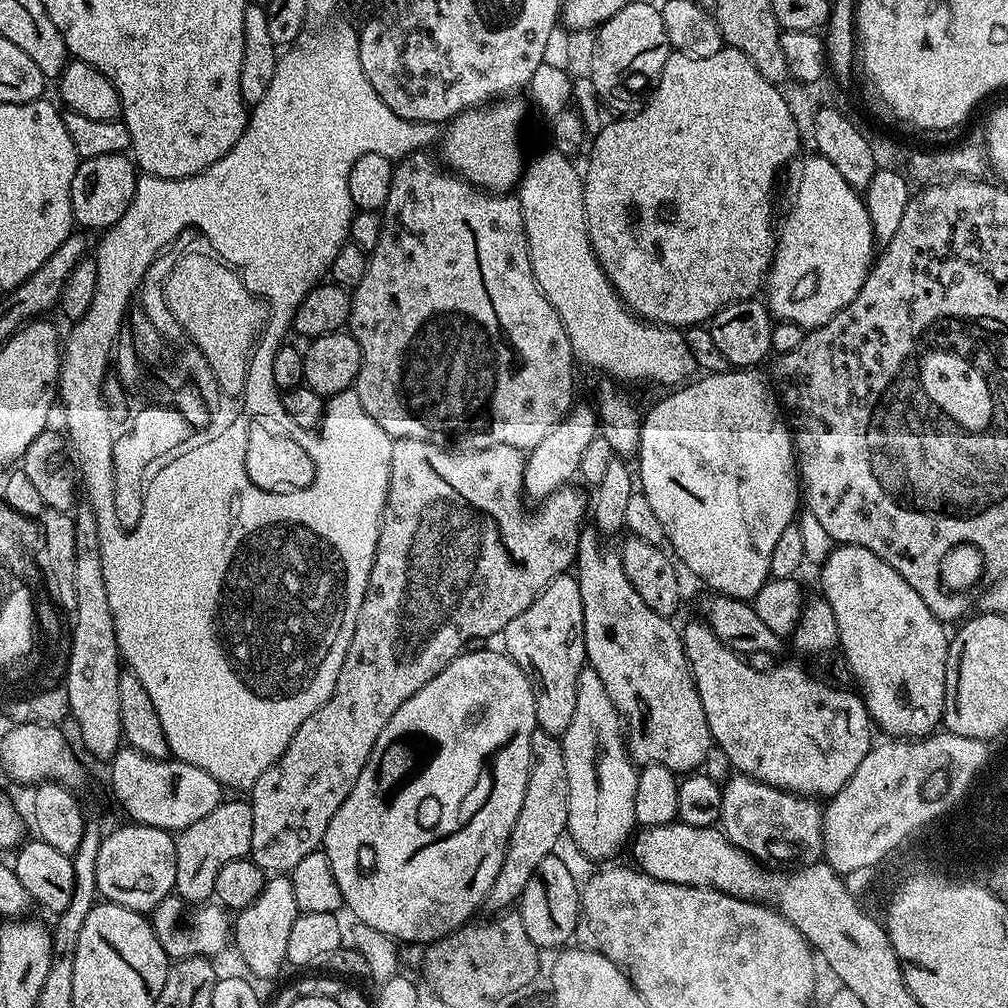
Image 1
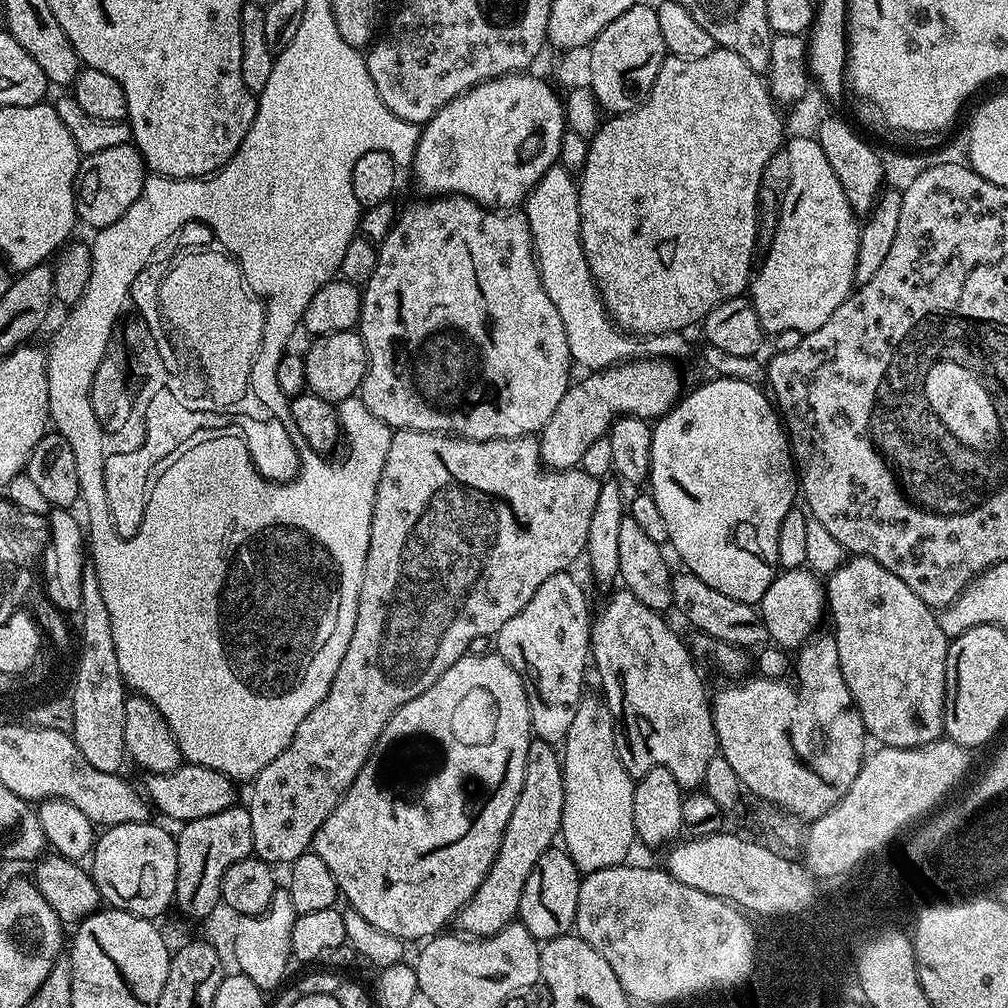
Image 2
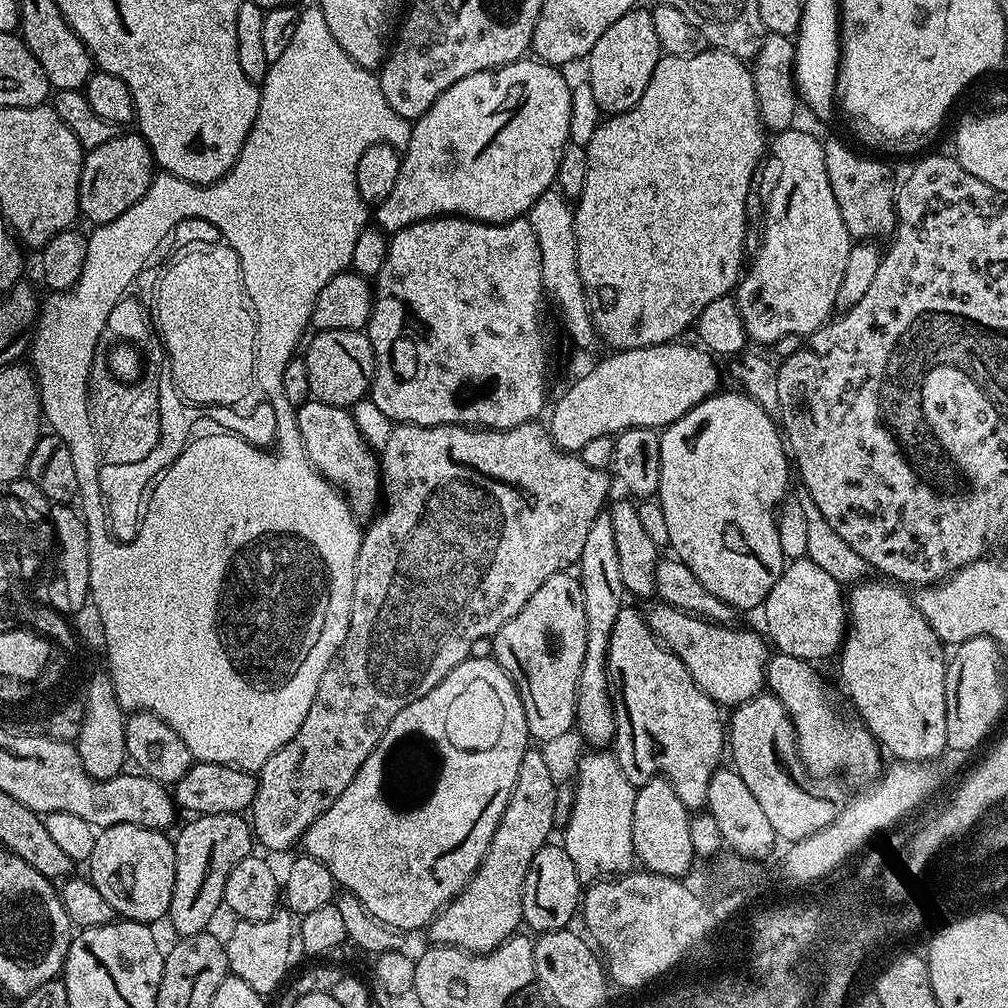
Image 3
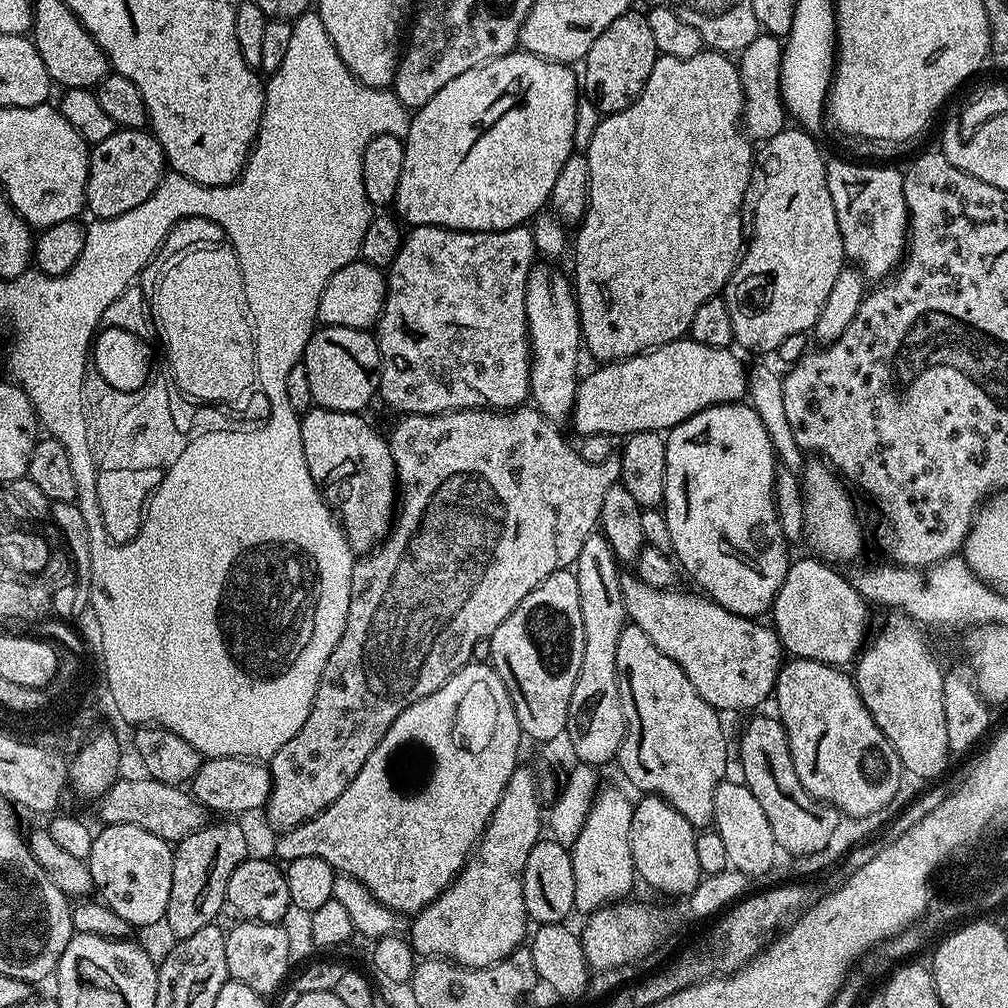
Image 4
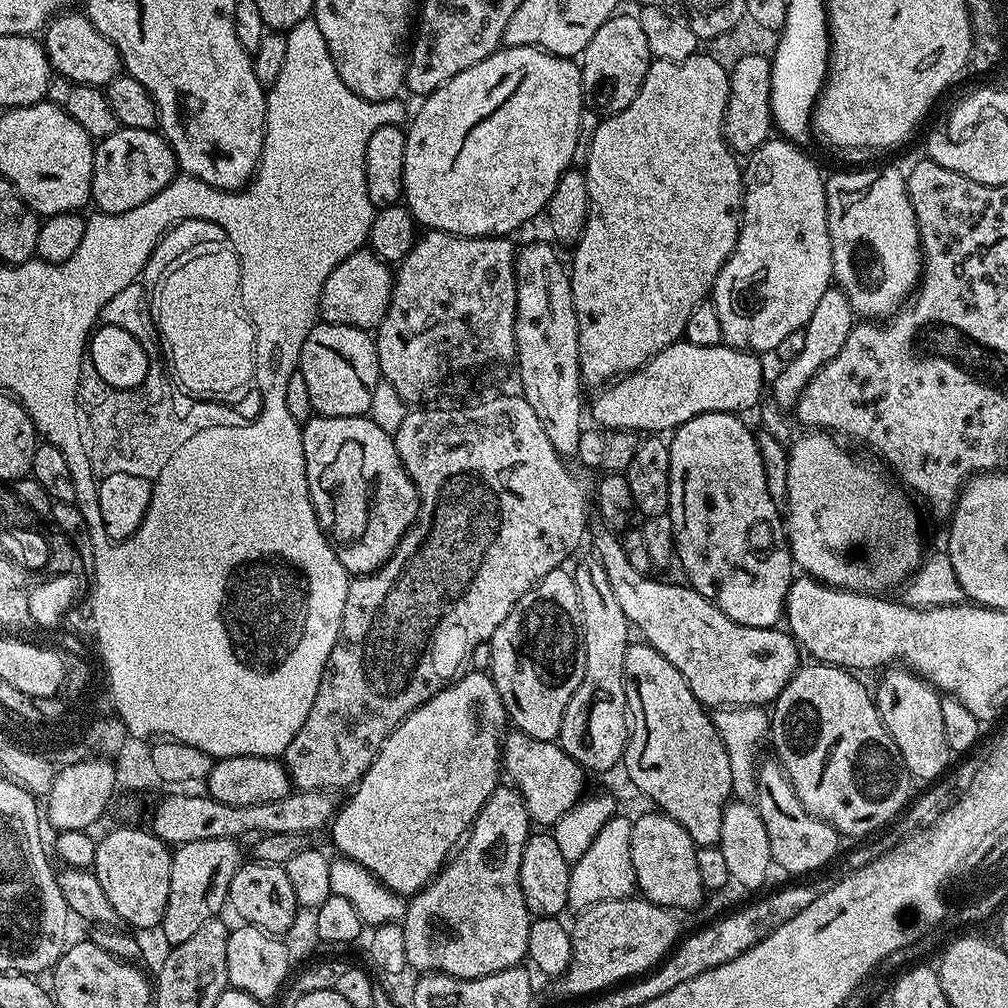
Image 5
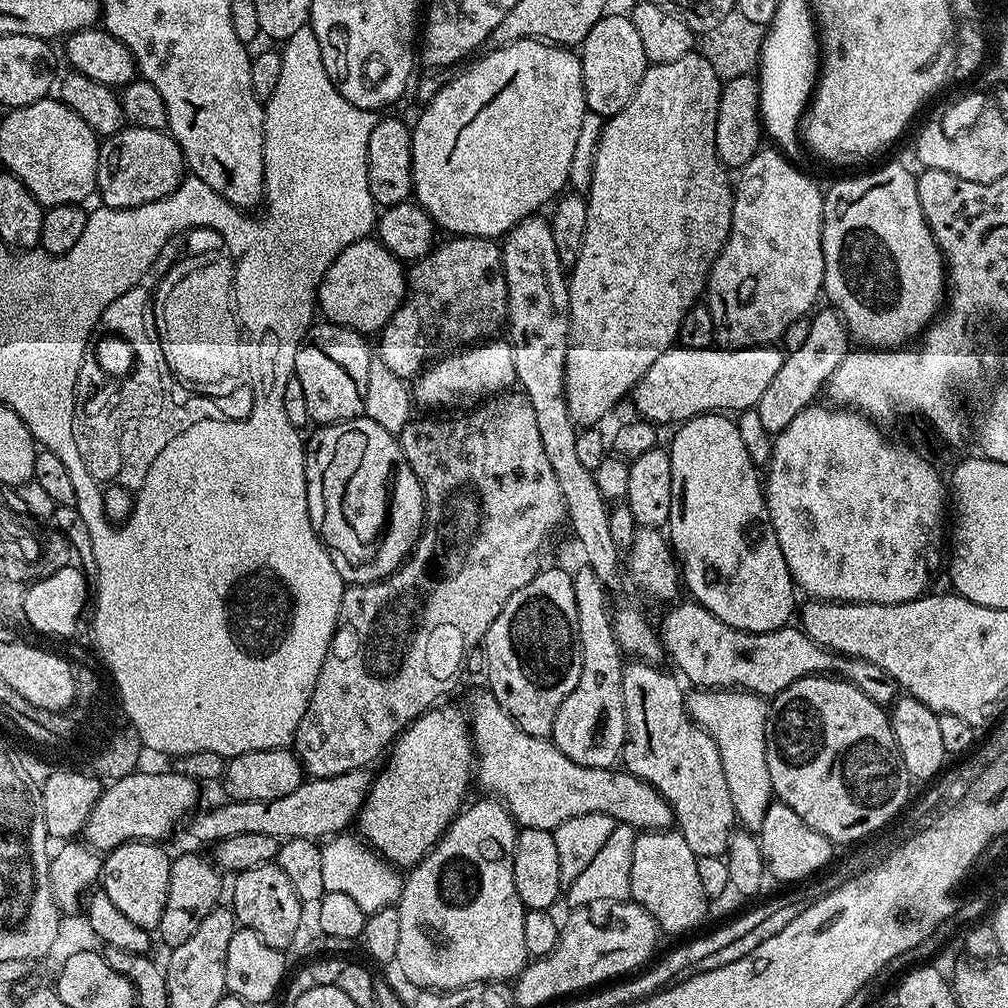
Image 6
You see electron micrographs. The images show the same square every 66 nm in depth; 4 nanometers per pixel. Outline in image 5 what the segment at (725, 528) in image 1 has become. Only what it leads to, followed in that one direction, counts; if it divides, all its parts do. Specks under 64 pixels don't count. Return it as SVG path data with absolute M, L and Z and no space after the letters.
M704 412L700 416L690 418L690 422L680 425L671 433L668 453L670 454L670 474L668 475L668 485L670 494L668 495L668 510L666 519L672 526L672 539L674 541L674 552L678 557L678 564L684 567L687 583L698 594L702 594L726 618L734 618L742 626L758 626L759 628L775 628L781 623L784 615L784 603L786 594L790 590L794 579L794 565L792 562L792 551L788 548L788 537L786 535L786 524L782 519L781 509L770 498L770 490L766 482L766 470L762 462L762 454L756 445L756 432L748 429L743 424L741 417L734 412Z

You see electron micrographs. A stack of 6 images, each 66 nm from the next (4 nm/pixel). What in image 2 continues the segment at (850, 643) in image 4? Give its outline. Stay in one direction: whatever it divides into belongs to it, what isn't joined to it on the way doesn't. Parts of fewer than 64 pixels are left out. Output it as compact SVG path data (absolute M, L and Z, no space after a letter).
M807 567L781 571L770 582L770 590L760 599L758 611L775 647L799 650L812 639L820 619L826 616L826 588Z

